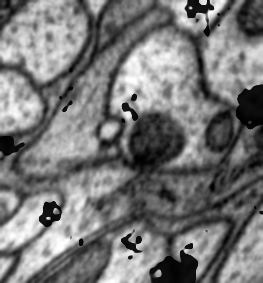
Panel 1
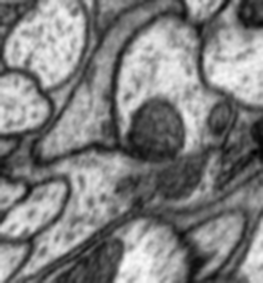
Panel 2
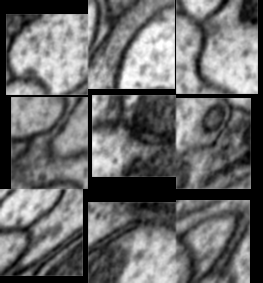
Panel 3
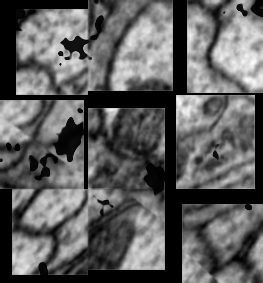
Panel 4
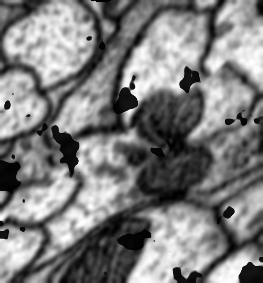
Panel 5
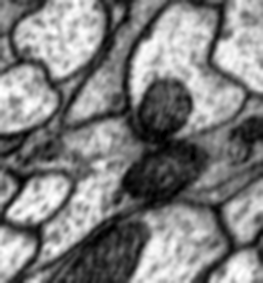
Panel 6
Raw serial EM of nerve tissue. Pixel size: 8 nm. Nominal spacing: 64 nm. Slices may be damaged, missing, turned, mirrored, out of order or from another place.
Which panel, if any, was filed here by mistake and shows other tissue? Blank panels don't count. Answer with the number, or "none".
none

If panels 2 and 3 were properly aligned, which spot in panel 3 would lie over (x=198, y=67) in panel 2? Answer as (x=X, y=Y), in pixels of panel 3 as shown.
(x=195, y=69)

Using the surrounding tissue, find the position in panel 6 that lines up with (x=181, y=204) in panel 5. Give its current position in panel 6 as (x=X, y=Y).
(x=172, y=208)

